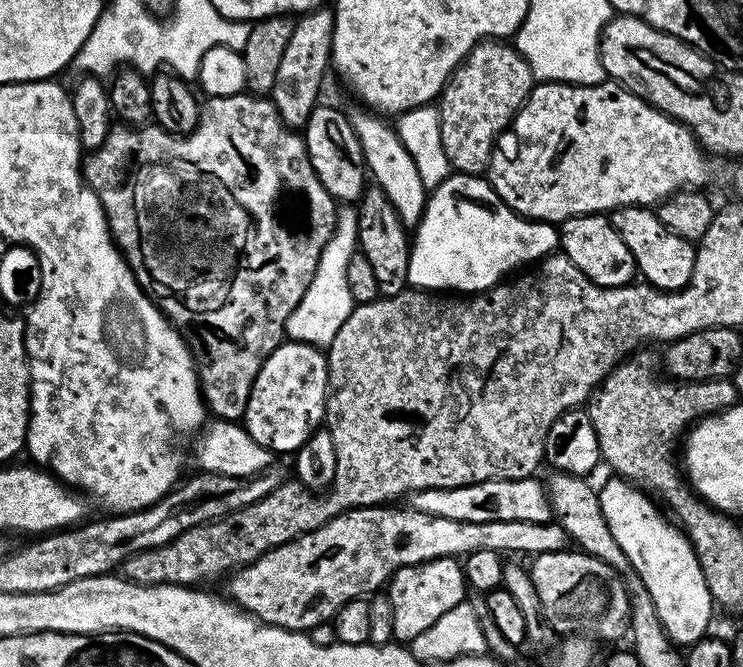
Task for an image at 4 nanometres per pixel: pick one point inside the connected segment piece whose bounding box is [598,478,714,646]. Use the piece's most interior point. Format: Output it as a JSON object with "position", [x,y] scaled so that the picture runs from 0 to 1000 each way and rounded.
{"position":[890,831]}

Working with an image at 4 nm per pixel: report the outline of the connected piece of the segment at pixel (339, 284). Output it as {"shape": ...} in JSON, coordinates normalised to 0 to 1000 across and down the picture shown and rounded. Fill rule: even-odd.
{"shape":[[[437,367],[432,373],[432,387],[424,411],[415,424],[412,441],[405,447],[401,460],[392,468],[384,486],[384,502],[397,514],[420,516],[439,522],[448,513],[451,501],[460,484],[474,469],[479,454],[466,426],[466,402],[462,391],[451,393],[458,375],[452,369]]]}

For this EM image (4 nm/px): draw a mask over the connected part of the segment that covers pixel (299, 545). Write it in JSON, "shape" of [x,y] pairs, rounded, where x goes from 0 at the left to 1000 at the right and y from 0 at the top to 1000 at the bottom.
{"shape":[[[538,759],[470,762],[448,774],[431,792],[353,831],[332,852],[318,853],[306,871],[306,892],[355,936],[409,948],[443,934],[466,903],[510,889],[528,862],[549,846],[579,843],[591,834],[626,837],[643,825],[756,828],[767,816],[759,790],[747,783],[611,783],[611,777],[568,771],[553,759],[533,760]]]}

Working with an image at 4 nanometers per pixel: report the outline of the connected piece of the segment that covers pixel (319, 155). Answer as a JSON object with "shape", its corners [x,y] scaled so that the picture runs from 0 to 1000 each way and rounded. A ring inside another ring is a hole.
{"shape":[[[428,159],[417,171],[415,184],[406,193],[406,202],[416,229],[423,231],[424,238],[429,241],[431,267],[436,271],[439,285],[447,292],[447,298],[454,303],[483,301],[493,280],[491,271],[489,273],[490,264],[493,267],[493,252],[489,244],[482,243],[485,210],[479,204],[470,175],[464,171],[462,174],[452,162]],[[479,237],[482,246],[479,246]]]}

